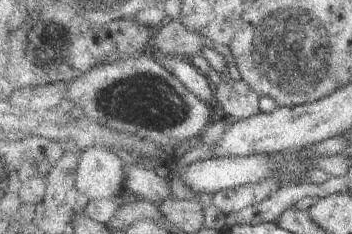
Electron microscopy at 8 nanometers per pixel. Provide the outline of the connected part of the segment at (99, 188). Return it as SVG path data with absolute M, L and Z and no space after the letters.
M104 146L85 149L80 156L77 188L91 200L118 200L126 184L124 166L113 149Z

